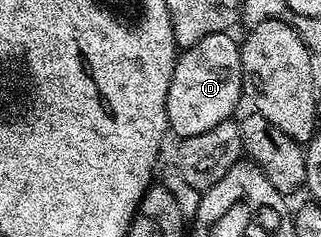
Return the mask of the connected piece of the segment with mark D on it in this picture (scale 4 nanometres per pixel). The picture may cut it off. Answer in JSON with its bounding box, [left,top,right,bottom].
[167,32,243,138]

